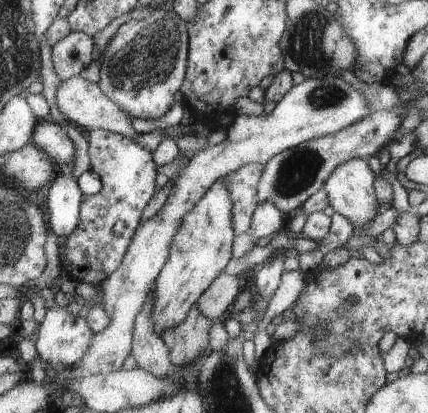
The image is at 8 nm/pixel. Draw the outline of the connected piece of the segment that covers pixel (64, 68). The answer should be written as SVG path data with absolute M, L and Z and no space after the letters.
M70 32L51 47L52 65L61 81L78 76L94 61L93 38L86 33Z

